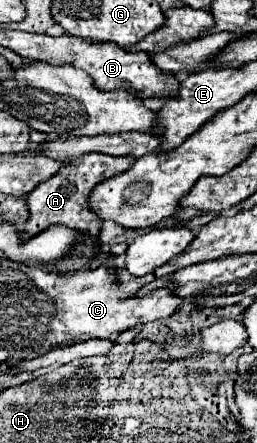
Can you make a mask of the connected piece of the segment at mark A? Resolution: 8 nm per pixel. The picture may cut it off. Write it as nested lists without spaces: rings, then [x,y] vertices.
[[[85,153],[77,159],[69,159],[67,163],[61,165],[61,169],[49,177],[47,181],[39,183],[29,195],[27,195],[27,205],[29,205],[29,221],[25,223],[25,235],[23,239],[29,239],[33,235],[37,235],[41,229],[59,223],[59,225],[67,225],[73,227],[77,231],[89,231],[89,235],[93,239],[97,239],[99,227],[101,227],[101,219],[93,217],[93,211],[89,209],[89,205],[85,205],[85,197],[89,197],[93,185],[129,169],[133,165],[133,157],[123,155],[123,157],[115,157],[115,155],[103,155],[103,153]]]

